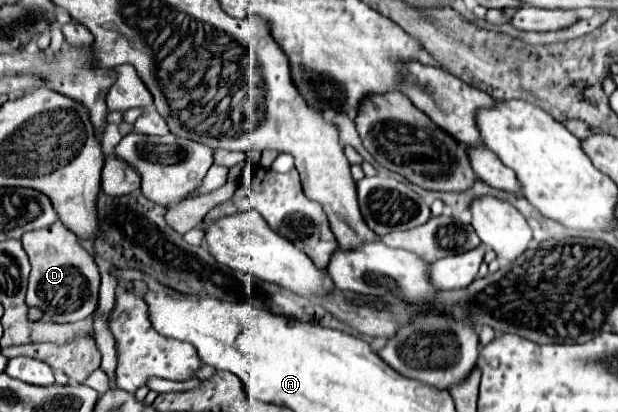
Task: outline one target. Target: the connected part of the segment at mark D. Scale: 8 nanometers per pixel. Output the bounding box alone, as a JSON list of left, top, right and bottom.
[21,221,99,323]

